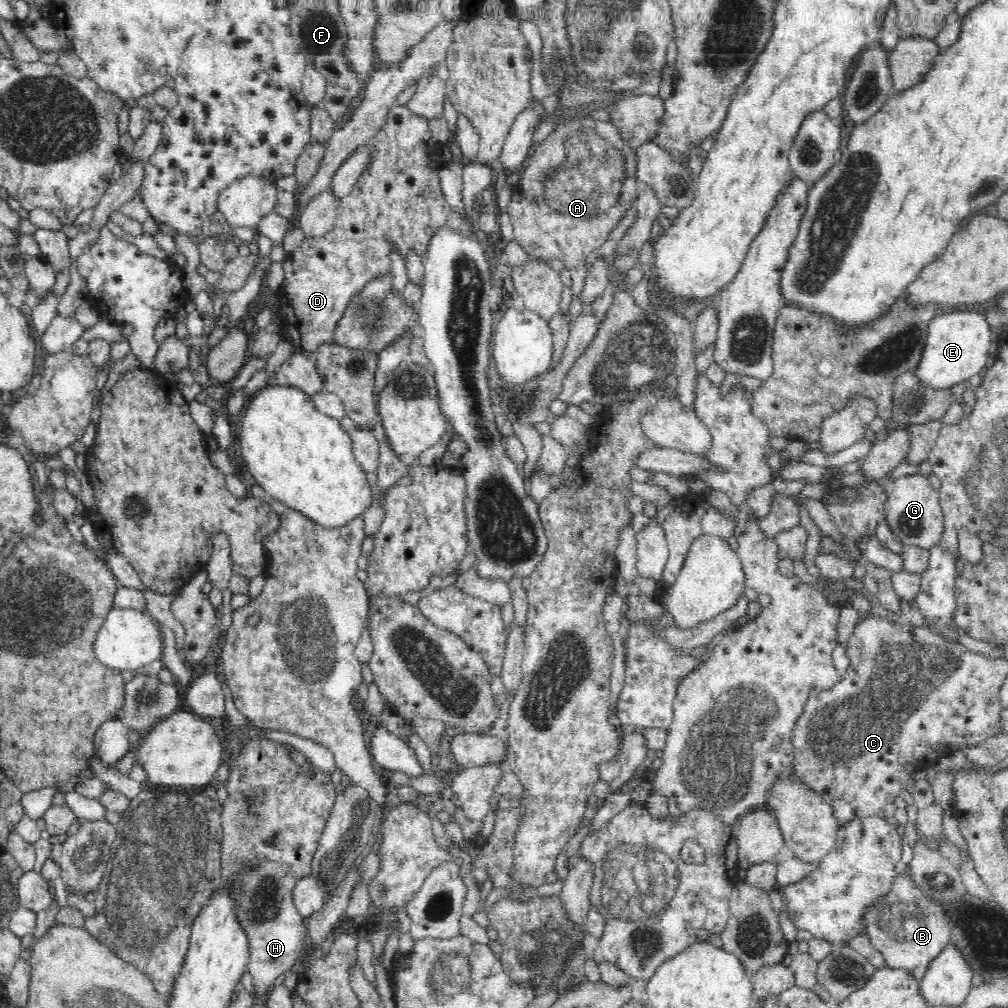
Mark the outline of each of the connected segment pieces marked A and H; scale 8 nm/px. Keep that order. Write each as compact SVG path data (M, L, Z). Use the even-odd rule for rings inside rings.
M578 118L570 122L558 124L558 126L548 135L545 140L532 146L531 154L528 161L525 163L525 170L520 174L519 181L515 187L516 194L512 194L511 201L508 205L508 214L511 218L513 226L514 240L520 245L531 257L544 258L545 260L557 259L564 263L565 269L572 273L572 282L574 284L582 284L586 276L586 258L591 252L599 249L606 240L610 230L622 220L625 212L630 210L633 202L636 200L639 191L639 182L636 176L637 157L636 152L620 139L620 133L610 123L601 122L594 118Z
M255 738L246 741L242 750L230 760L228 796L222 809L223 837L220 847L220 874L224 889L233 902L233 913L239 928L246 935L249 959L246 970L252 976L257 996L266 994L278 976L297 968L307 940L307 918L298 912L292 897L299 879L310 877L312 862L328 818L339 798L328 771L316 767L310 759L310 774L292 760L288 744Z

